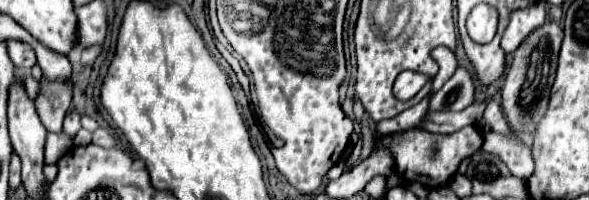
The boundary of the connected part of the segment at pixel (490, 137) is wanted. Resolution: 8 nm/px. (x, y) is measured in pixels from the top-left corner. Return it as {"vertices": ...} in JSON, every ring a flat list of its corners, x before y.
{"vertices":[[489,131,485,135,485,141,481,145,483,153,493,153,497,155,511,173,515,173,517,177,529,177,533,173,533,157,531,157,531,149,525,141,511,137,511,135,501,135,495,131]]}

